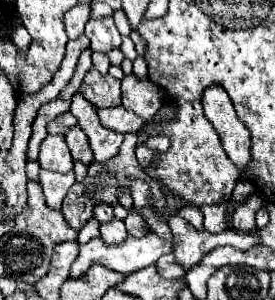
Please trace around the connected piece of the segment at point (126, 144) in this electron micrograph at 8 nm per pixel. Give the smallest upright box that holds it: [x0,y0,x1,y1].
[62,132,146,232]

